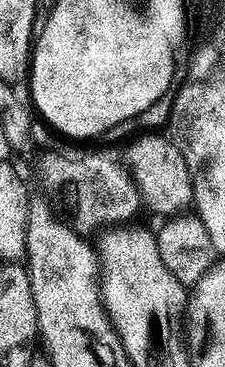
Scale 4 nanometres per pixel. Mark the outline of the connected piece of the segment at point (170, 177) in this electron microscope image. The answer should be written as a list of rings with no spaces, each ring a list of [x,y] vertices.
[[[139,134],[127,148],[125,163],[139,187],[139,196],[144,205],[147,204],[159,215],[159,218],[170,218],[193,204],[191,195],[191,175],[189,166],[185,166],[185,158],[175,141],[163,134]]]

